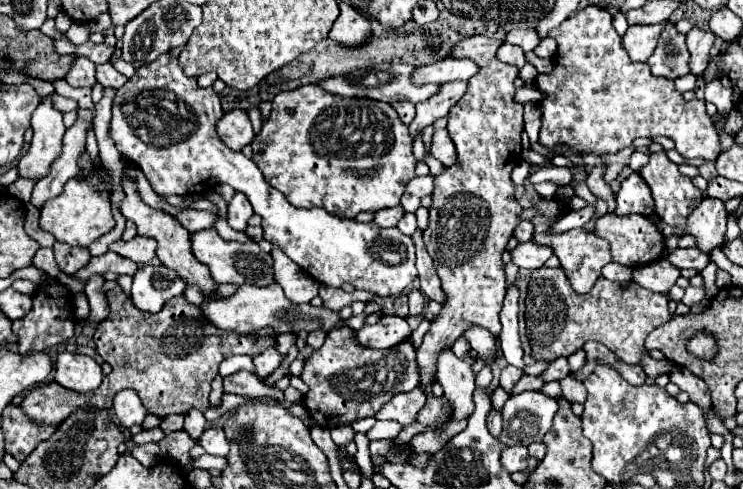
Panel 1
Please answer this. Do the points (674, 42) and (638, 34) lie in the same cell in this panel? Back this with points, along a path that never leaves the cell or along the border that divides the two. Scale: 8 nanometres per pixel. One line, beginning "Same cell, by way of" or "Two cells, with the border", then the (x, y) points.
Two cells, with the border (647, 62), (660, 40), (662, 29), (664, 29), (665, 24), (668, 22)

